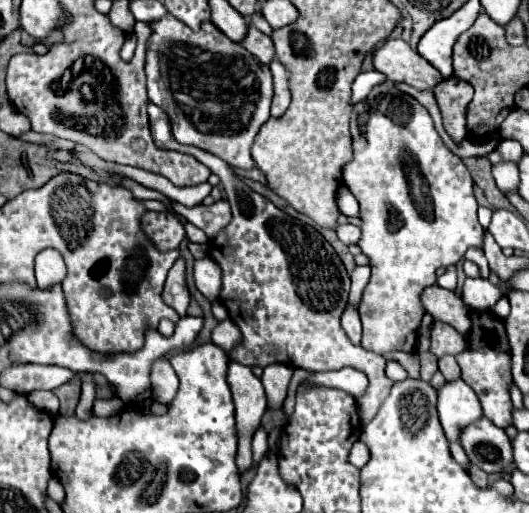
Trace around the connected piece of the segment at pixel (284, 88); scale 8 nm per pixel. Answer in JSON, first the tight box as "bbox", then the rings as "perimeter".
{"bbox":[268,58,290,118],"perimeter":[[[274,58],[268,66],[274,76],[274,100],[272,100],[272,116],[278,118],[288,110],[290,104],[290,90],[288,90],[288,80],[286,80],[286,70],[284,66]]]}

